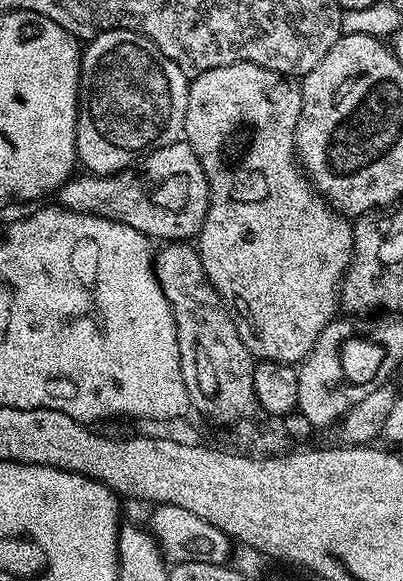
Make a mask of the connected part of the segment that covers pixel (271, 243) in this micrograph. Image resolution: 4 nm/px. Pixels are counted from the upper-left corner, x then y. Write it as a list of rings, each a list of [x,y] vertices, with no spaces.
[[[234,63],[226,67],[214,67],[210,71],[202,71],[191,78],[188,83],[188,102],[186,103],[186,119],[184,120],[183,140],[198,155],[198,163],[202,163],[202,171],[208,176],[208,210],[198,234],[198,252],[208,282],[216,288],[218,295],[224,300],[228,312],[232,314],[238,327],[238,335],[242,343],[253,355],[262,361],[281,361],[287,365],[299,363],[307,357],[314,347],[318,335],[333,321],[338,313],[338,294],[340,282],[344,279],[344,270],[352,262],[352,230],[353,222],[344,214],[336,212],[315,189],[312,182],[304,176],[296,156],[296,128],[298,115],[302,111],[302,95],[299,84],[283,73],[275,73],[266,67],[258,67],[254,63]]]

